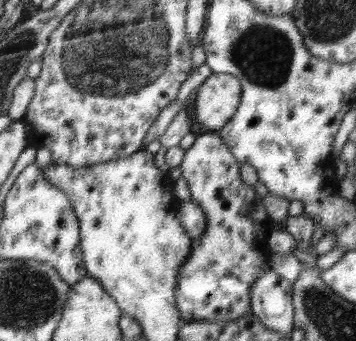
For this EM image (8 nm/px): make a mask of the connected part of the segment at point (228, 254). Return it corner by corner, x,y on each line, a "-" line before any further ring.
215,131
198,135
193,145
185,151
179,167
182,171
181,176
187,181
190,189
191,201
203,209
207,219
206,229
193,241
191,253
177,277
175,298
182,322
208,320
213,321
212,323
230,323
229,321
239,317
254,316
250,305
251,285
272,268
268,258
270,249
266,244
272,227
268,215
261,208
254,187
241,180
240,163

